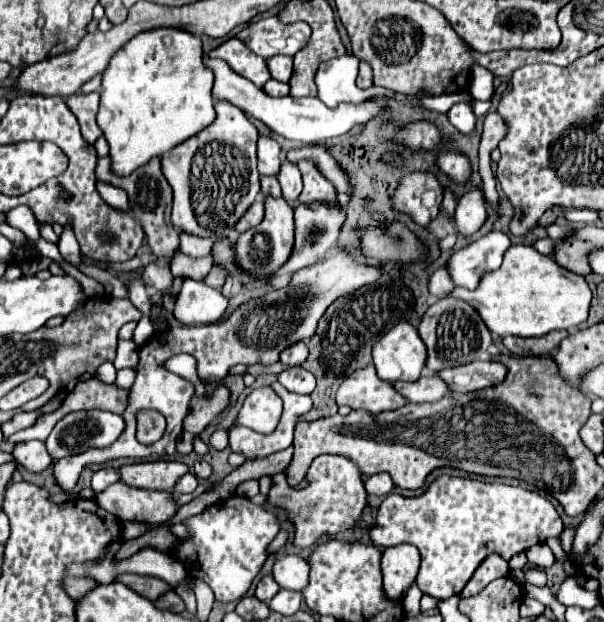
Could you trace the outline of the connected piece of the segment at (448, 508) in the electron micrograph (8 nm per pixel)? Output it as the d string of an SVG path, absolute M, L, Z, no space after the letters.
M439 475L435 481L427 487L425 493L417 497L403 497L399 493L389 493L383 503L379 505L377 517L375 517L375 527L367 529L369 539L377 547L395 547L401 543L411 543L419 549L421 553L421 569L419 569L419 589L425 595L437 597L437 599L447 599L451 595L459 595L477 565L493 551L501 553L507 561L521 553L527 551L529 547L537 543L545 543L547 537L551 535L561 535L563 523L559 519L559 513L555 507L541 497L535 491L523 489L523 487L513 487L505 485L499 481L481 481L477 477L459 477L459 475Z

